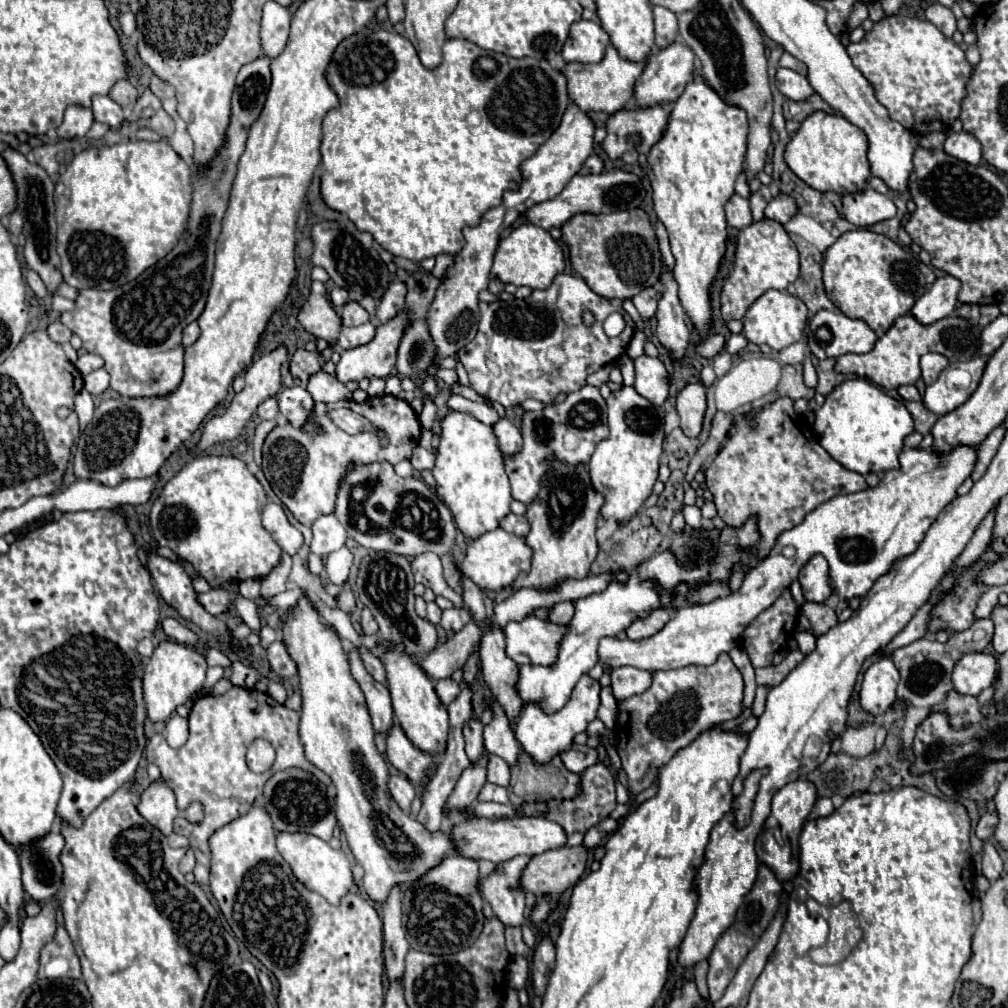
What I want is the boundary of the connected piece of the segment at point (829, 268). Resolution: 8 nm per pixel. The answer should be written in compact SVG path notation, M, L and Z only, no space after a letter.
M866 228L844 232L824 254L822 272L824 272L824 290L828 292L828 298L848 316L848 318L860 318L864 320L878 336L882 336L896 318L910 312L914 302L926 292L926 280L924 274L918 268L918 258L914 258L910 252L902 250L898 242L890 240L884 234L870 232Z

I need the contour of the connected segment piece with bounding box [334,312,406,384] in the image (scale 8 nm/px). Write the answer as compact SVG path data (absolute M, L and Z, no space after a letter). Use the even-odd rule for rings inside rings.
M398 314L390 322L376 328L376 336L372 342L360 346L342 350L342 358L336 364L336 380L342 384L346 382L360 382L364 378L386 378L394 364L396 364L396 348L402 338L406 324L406 314Z

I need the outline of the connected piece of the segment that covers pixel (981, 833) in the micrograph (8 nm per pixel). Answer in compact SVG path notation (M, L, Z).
M994 812L994 814L984 814L984 816L978 820L976 836L978 836L980 840L988 840L988 838L992 838L996 824L998 824L998 816L996 816L996 812Z

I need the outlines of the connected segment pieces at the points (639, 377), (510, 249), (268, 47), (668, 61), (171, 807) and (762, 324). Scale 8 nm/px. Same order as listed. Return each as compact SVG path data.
M646 354L636 358L634 364L636 364L636 382L634 382L636 392L656 406L664 404L670 386L664 364L658 358L650 358Z
M522 224L510 236L500 240L500 246L494 256L492 276L502 282L510 282L514 286L528 286L528 288L548 288L556 274L564 270L564 254L558 242L544 230L534 224Z
M266 2L264 14L262 14L262 28L260 28L262 56L268 56L270 60L280 56L282 48L288 42L288 32L290 32L288 8L276 2Z
M670 44L668 48L658 50L656 54L652 54L646 60L644 72L636 80L636 86L634 86L636 106L650 108L656 104L672 104L684 92L684 86L692 80L694 70L696 70L696 56L690 48L686 48L682 44Z
M152 782L142 794L138 812L164 836L172 834L172 822L180 814L176 808L176 798L172 790L166 786L166 782Z
M768 290L748 308L746 316L742 318L744 336L748 338L748 342L754 342L758 346L768 344L772 350L778 352L802 338L802 328L806 324L806 318L808 318L808 308L802 300L796 300L796 296L790 296L788 292Z

